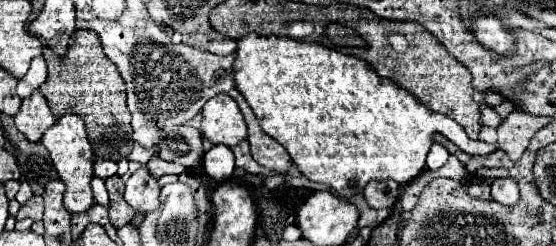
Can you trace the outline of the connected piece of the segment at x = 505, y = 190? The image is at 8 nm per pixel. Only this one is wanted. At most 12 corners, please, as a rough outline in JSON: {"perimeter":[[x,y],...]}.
{"perimeter":[[511,177],[491,183],[491,197],[501,205],[519,201],[519,185]]}

